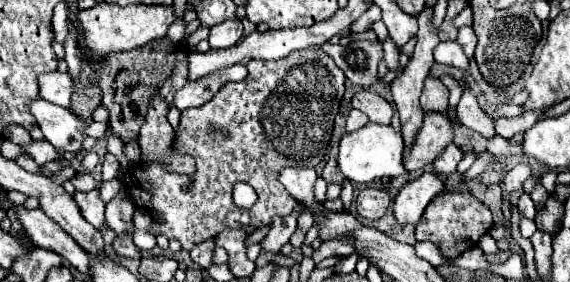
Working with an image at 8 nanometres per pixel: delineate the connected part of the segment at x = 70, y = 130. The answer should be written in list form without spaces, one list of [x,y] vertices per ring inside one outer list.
[[[43,100],[29,102],[29,110],[39,122],[41,132],[45,134],[45,140],[49,140],[49,144],[55,150],[76,153],[74,151],[76,142],[81,144],[85,136],[93,136],[99,140],[107,132],[107,124],[101,124],[101,122],[85,124],[81,120],[76,120],[76,115],[69,109],[55,106],[51,102],[43,102]]]

